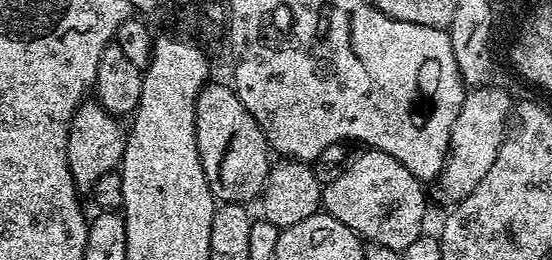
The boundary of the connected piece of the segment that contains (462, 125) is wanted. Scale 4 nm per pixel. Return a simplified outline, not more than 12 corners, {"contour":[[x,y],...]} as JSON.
{"contour":[[470,87],[435,181],[456,206],[483,182],[511,124],[503,89]]}

